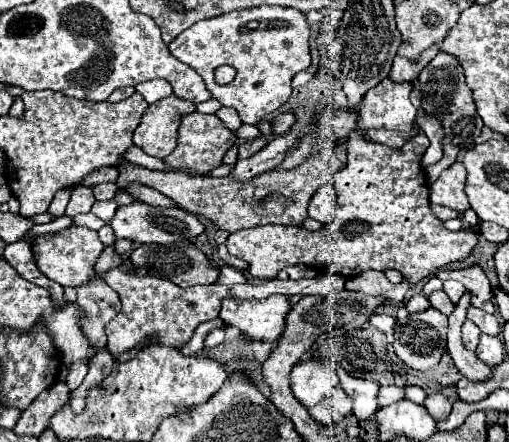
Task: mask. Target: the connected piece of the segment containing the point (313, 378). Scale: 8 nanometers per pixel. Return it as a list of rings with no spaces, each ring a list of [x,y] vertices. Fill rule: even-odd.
[[[309,359],[292,368],[290,387],[293,395],[303,407],[313,407],[323,399],[323,395],[339,385],[335,363],[329,359]]]

